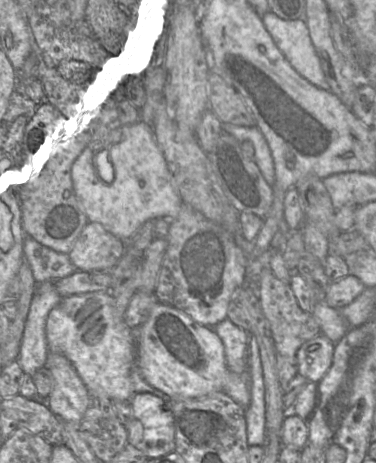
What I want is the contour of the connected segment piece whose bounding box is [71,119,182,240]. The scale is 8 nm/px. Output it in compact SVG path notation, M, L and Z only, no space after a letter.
M139 119L121 128L121 140L108 148L108 157L114 170L112 182L107 183L98 176L96 153L88 145L73 162L71 178L74 193L88 221L99 223L114 236L126 240L149 219L175 219L180 212L182 199L152 126Z

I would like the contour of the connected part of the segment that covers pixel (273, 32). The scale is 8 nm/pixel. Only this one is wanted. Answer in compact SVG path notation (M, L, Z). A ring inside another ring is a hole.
M271 10L259 14L266 30L291 66L316 87L330 90L305 21L282 19Z

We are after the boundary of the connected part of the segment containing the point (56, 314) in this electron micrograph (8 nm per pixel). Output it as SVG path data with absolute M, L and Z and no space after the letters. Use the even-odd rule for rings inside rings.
M87 292L63 297L48 314L49 352L64 355L74 366L90 395L130 401L135 394L130 377L134 340L109 292Z

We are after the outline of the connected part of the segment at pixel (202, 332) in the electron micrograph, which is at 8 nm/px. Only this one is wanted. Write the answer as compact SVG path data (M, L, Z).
M158 302L140 328L138 366L144 380L170 398L199 398L222 391L226 365L224 345L212 327L195 322L172 306Z

